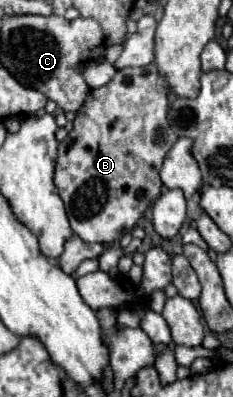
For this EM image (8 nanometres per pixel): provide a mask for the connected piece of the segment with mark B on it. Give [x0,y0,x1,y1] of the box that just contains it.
[54,63,178,245]

